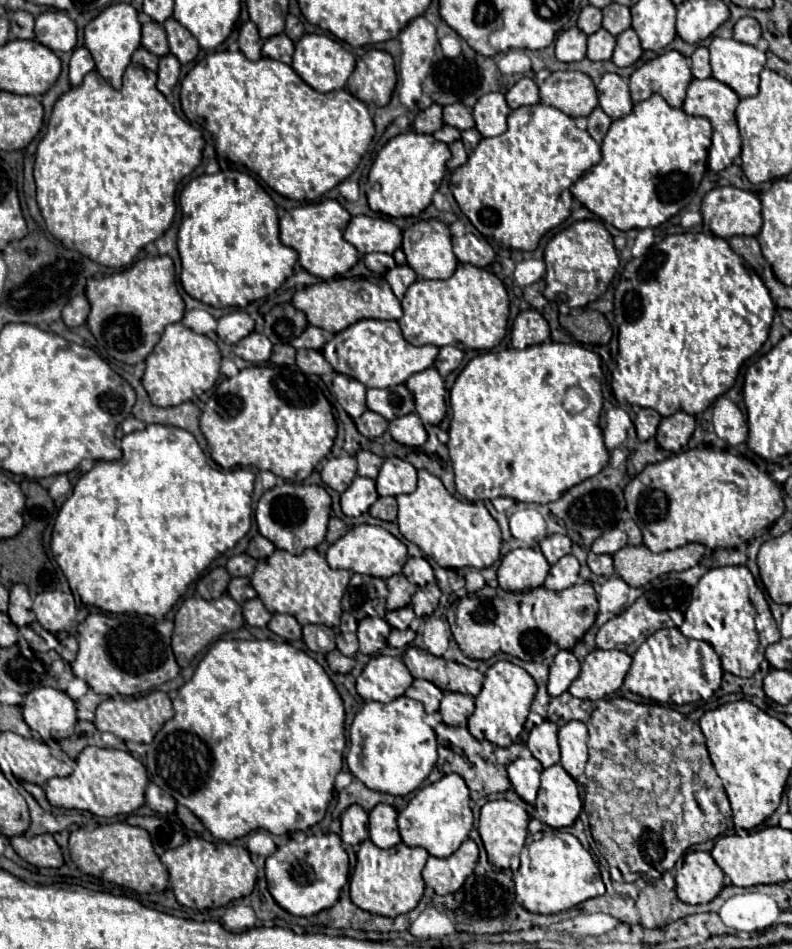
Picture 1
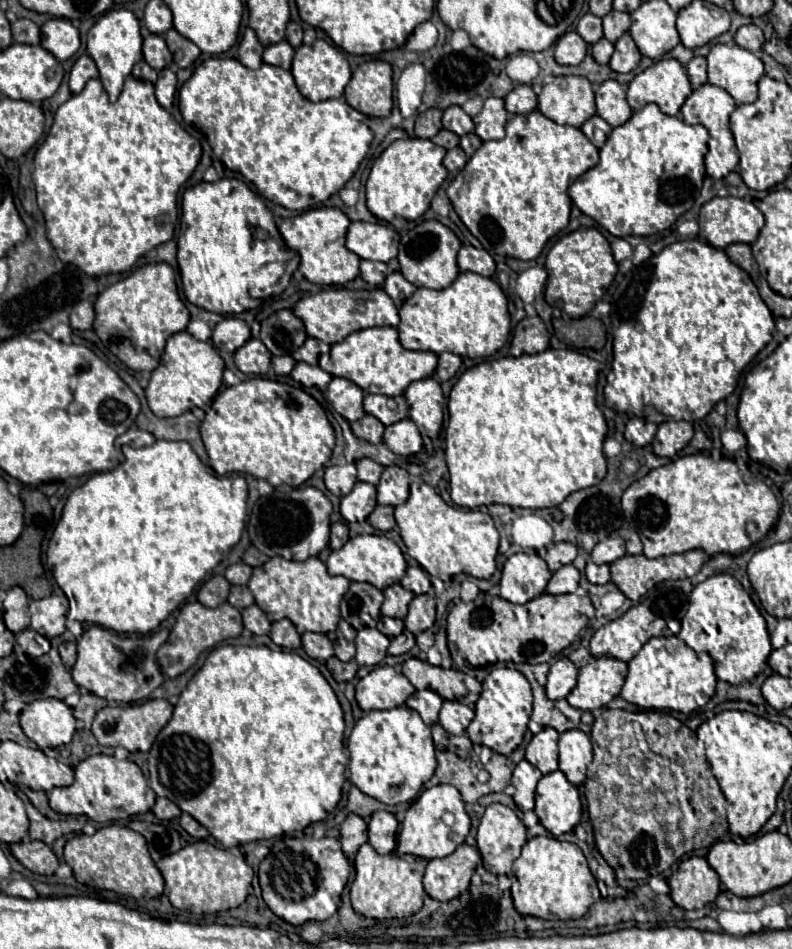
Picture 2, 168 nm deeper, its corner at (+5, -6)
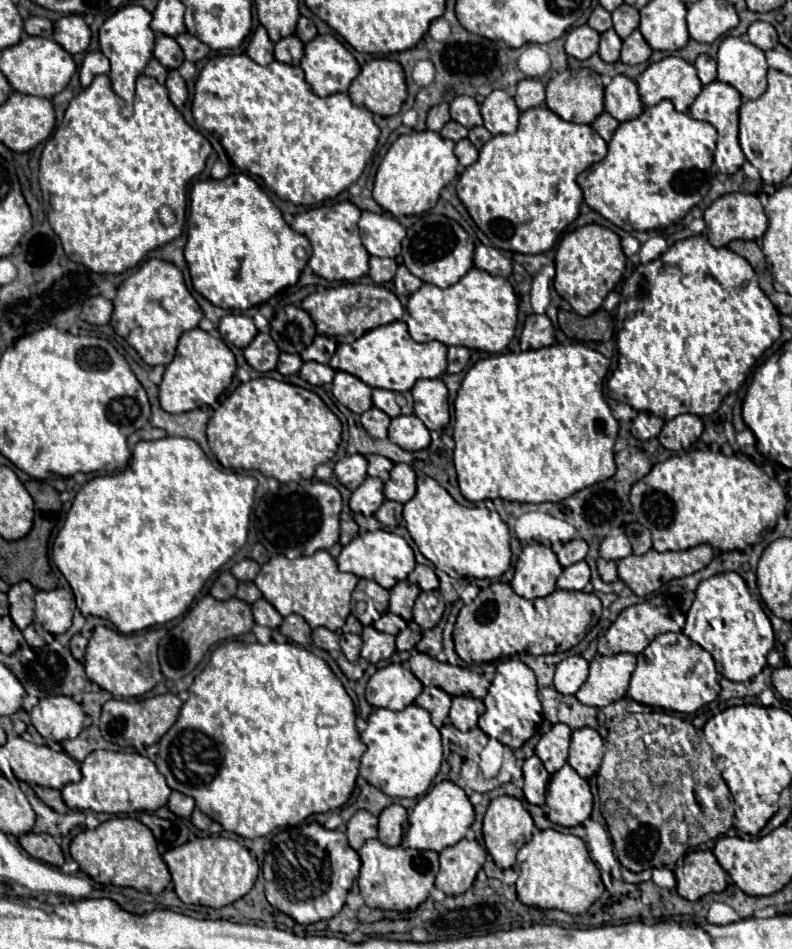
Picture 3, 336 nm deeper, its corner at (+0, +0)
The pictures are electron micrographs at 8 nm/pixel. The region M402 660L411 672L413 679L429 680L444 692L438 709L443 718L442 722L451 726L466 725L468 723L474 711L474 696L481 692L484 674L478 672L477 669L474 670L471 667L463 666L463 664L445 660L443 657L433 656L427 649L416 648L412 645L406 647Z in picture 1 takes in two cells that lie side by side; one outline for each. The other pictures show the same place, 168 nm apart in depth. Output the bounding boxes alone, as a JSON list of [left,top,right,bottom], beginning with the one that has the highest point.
[[402,647,484,696],[439,691,475,725]]

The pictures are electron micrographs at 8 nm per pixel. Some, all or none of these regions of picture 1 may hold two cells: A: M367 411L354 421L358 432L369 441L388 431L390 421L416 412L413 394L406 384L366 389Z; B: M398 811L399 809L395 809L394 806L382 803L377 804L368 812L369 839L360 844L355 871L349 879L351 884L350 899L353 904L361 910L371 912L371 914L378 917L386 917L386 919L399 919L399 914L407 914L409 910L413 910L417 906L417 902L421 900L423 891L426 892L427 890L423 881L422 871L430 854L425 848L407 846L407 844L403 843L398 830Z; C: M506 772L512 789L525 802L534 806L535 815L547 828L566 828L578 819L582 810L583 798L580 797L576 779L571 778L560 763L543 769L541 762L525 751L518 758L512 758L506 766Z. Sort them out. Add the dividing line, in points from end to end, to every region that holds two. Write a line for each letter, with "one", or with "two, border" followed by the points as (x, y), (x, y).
A: two, border (367, 409), (380, 413), (389, 421)
B: two, border (369, 839), (383, 848), (391, 847), (402, 841)
C: two, border (544, 769), (539, 775), (539, 785), (533, 805)

